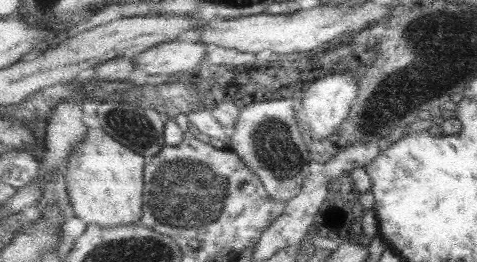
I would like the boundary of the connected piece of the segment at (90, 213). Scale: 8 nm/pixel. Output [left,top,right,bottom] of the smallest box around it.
[66,129,148,227]

